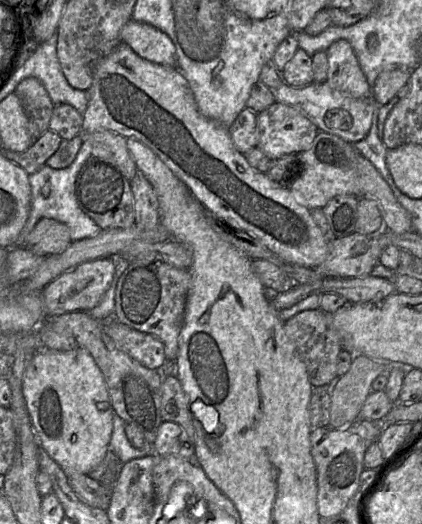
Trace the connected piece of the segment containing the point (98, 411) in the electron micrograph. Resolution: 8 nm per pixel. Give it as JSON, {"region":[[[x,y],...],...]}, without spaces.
{"region":[[[86,349],[37,351],[24,373],[22,392],[40,446],[67,475],[88,474],[105,459],[115,411],[104,376]]]}

